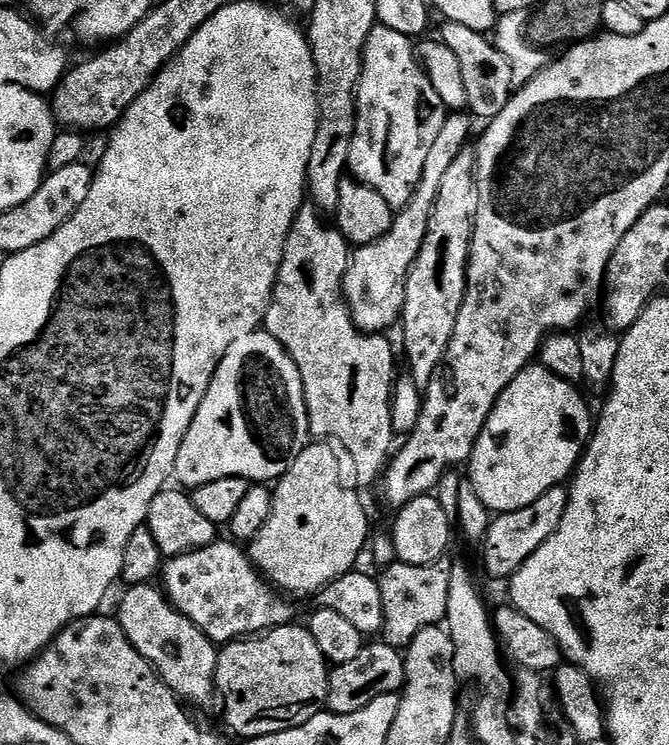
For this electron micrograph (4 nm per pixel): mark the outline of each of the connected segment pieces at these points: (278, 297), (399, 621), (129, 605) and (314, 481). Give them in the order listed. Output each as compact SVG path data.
M305 203L286 238L284 257L278 270L276 285L272 287L272 300L264 315L263 327L290 354L302 374L302 386L308 411L308 431L313 437L340 440L339 447L348 451L356 480L360 484L377 483L393 455L392 444L392 375L396 360L392 357L392 344L384 334L361 332L352 321L352 314L344 300L344 275L350 259L350 245L340 229L324 220L319 208Z
M446 558L420 567L397 561L381 571L378 579L382 590L383 643L405 649L424 627L439 625L445 619L452 565Z
M155 583L134 584L120 600L118 619L126 638L152 664L165 686L189 705L208 708L217 699L217 645L175 608Z
M312 442L302 450L302 454L298 454L298 458L294 458L290 470L275 481L270 518L266 518L262 530L258 530L246 548L261 576L292 598L315 597L330 582L353 571L357 567L356 559L363 552L365 555L370 540L368 512L363 502L340 481L340 460L335 451L337 449L331 443Z

